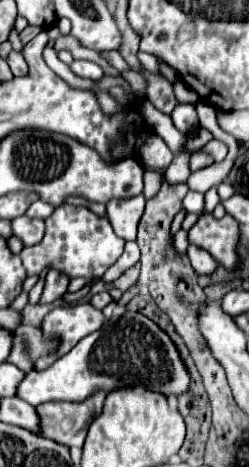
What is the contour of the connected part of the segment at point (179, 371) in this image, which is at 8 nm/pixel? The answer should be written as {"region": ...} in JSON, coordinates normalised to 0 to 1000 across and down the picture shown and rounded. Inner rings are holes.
{"region":[[[506,668],[482,681],[426,685],[410,702],[329,724],[273,758],[233,767],[185,792],[120,792],[72,827],[72,852],[161,869],[185,861],[337,861],[418,835],[458,839],[570,822],[610,839],[723,848],[763,835],[763,797],[683,719],[594,677]]]}

